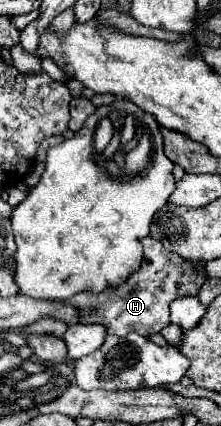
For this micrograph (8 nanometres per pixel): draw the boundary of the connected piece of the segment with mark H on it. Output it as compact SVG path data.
M145 237L143 241L145 257L143 267L127 277L127 281L115 289L105 289L99 295L79 293L69 299L69 305L75 305L81 315L81 323L101 323L109 327L111 335L127 335L129 331L135 331L139 335L153 335L159 333L165 325L169 325L169 303L175 297L197 293L203 285L203 277L195 273L195 267L191 267L191 261L185 261L177 257L175 253L163 249L159 241L153 237Z

